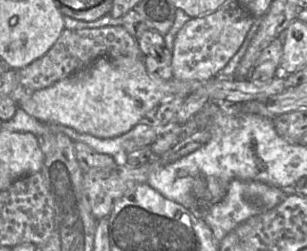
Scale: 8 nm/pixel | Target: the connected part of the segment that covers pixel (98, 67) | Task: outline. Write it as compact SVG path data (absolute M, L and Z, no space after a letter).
M141 58L100 59L89 68L36 91L29 99L20 103L19 108L45 125L60 124L79 133L111 139L127 133L157 106L175 98L185 99L191 94L198 94L207 97L209 101L245 104L281 93L285 90L285 76L278 74L267 81L228 77L217 77L210 81L167 81L149 76Z

